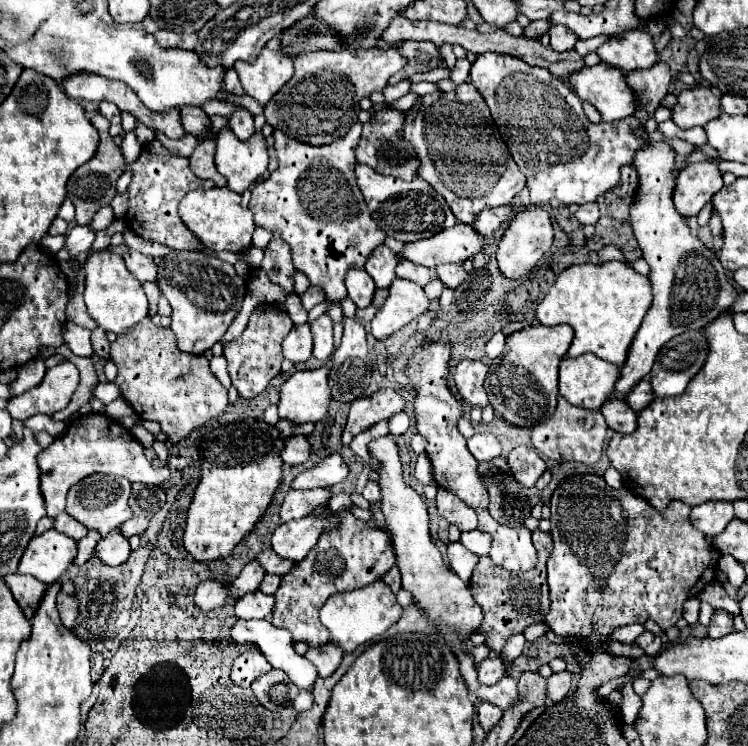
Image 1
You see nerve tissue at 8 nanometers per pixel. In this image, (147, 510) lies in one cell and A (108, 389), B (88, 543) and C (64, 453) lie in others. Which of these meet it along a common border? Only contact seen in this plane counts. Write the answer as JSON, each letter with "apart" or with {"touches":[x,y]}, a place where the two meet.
{"A":"apart","B":"apart","C":{"touches":[146,483]}}

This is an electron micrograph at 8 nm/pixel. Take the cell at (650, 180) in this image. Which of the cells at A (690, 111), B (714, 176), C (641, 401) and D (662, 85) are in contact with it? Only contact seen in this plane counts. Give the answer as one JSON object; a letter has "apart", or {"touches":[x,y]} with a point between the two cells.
{"A":"apart","B":{"touches":[673,202]},"C":{"touches":[634,385]},"D":"apart"}

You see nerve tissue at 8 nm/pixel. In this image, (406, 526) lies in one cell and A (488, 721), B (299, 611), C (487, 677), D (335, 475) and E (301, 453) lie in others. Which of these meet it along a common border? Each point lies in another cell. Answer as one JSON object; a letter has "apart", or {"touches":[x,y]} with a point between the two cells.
{"A":{"touches":[494,704]},"B":{"touches":[392,545]},"C":{"touches":[484,683]},"D":"apart","E":"apart"}

